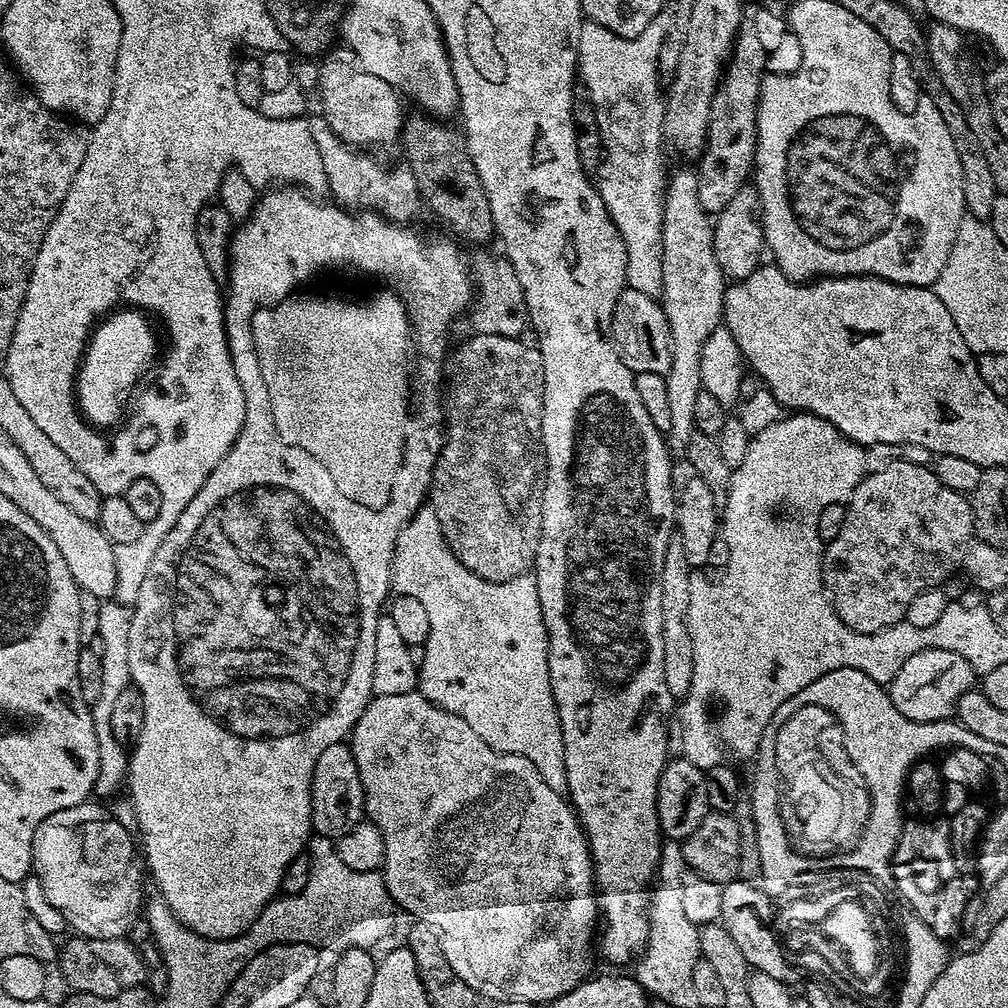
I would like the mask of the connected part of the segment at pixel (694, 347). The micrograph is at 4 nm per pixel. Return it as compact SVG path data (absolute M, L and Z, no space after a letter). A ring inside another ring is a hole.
M680 168L669 175L662 193L662 290L659 299L664 306L670 332L672 353L670 370L664 376L667 401L670 402L670 428L666 443L673 453L683 453L694 431L694 401L702 391L699 380L699 359L703 344L724 319L726 277L714 258L713 221L698 200L696 172Z

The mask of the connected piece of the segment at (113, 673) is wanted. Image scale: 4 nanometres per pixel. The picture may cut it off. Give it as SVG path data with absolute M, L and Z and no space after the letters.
M116 602L101 603L98 610L98 651L102 658L102 694L96 704L91 705L94 734L98 738L98 774L96 775L95 795L115 797L121 787L125 787L130 771L130 752L125 745L112 736L110 716L114 714L114 702L118 694L132 684L130 674L130 622L131 611Z

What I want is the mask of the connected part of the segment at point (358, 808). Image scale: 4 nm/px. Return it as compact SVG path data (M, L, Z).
M347 743L326 746L318 762L314 762L312 779L312 826L319 835L339 838L354 830L365 819L364 787L354 762L354 754Z

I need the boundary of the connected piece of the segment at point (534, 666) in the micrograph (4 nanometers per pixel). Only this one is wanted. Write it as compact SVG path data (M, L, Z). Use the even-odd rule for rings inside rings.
M422 506L412 517L408 519L408 525L396 536L396 545L392 555L392 579L390 588L395 595L418 598L422 606L426 609L426 615L430 617L430 634L428 641L422 645L422 652L418 660L418 690L430 702L434 702L439 708L444 708L450 714L462 718L478 738L487 742L495 752L509 752L515 756L526 758L534 762L534 766L542 774L546 786L550 786L555 792L563 793L568 786L566 776L566 766L564 765L564 738L560 729L560 719L556 713L556 703L554 694L550 686L550 670L548 669L548 631L542 618L542 606L538 602L538 586L536 577L532 574L516 576L512 580L507 580L501 584L495 584L489 580L483 580L478 574L474 574L468 567L456 557L447 540L444 538L444 531L440 525L440 519L436 516L436 511L431 506Z

